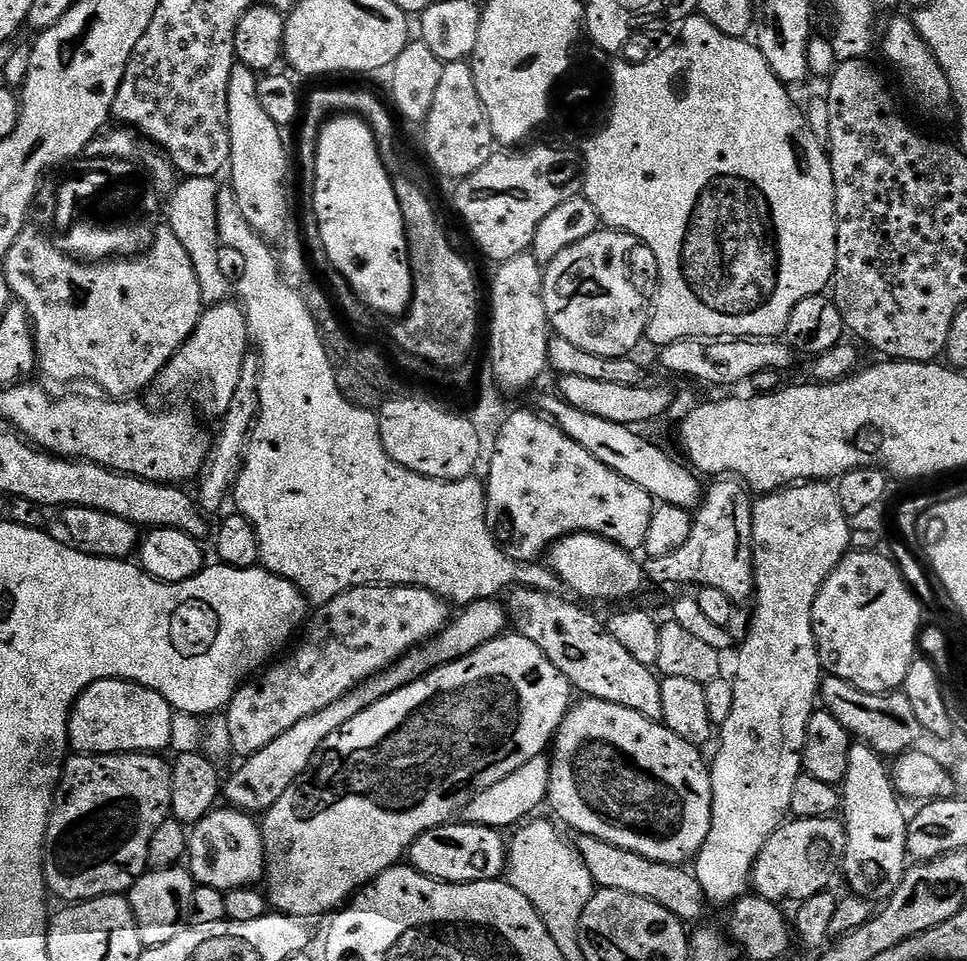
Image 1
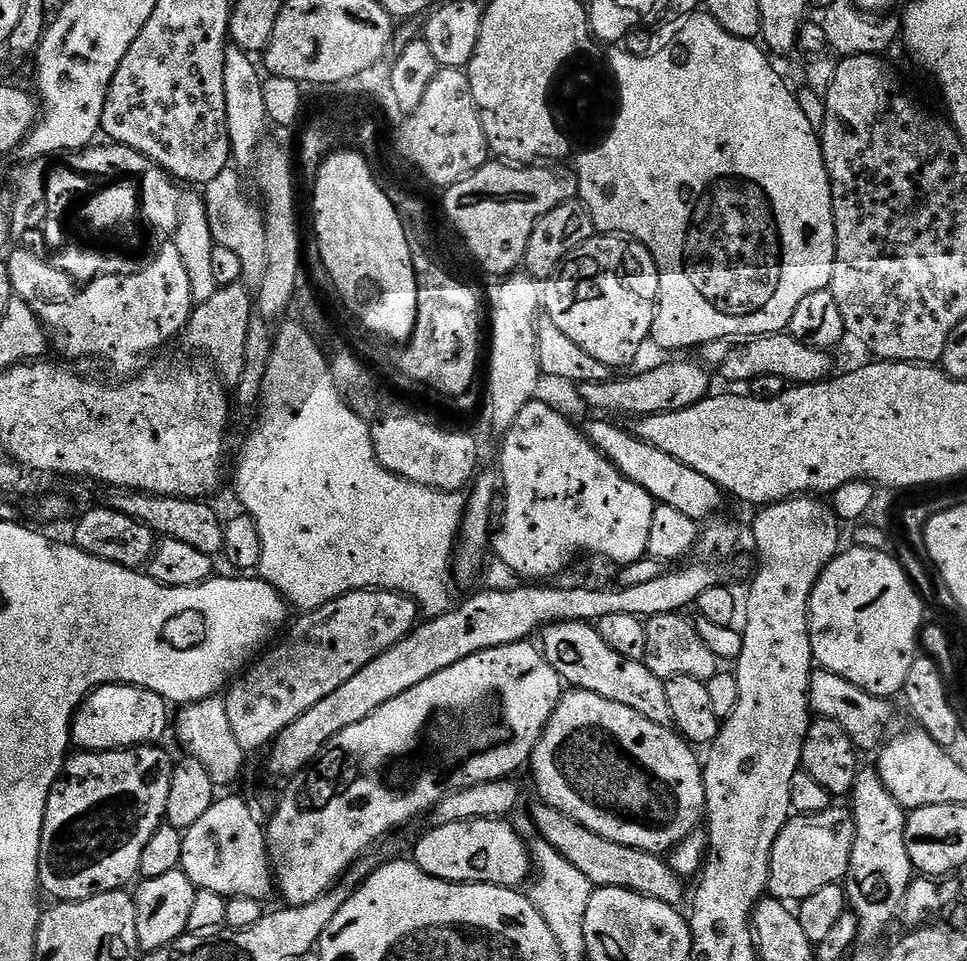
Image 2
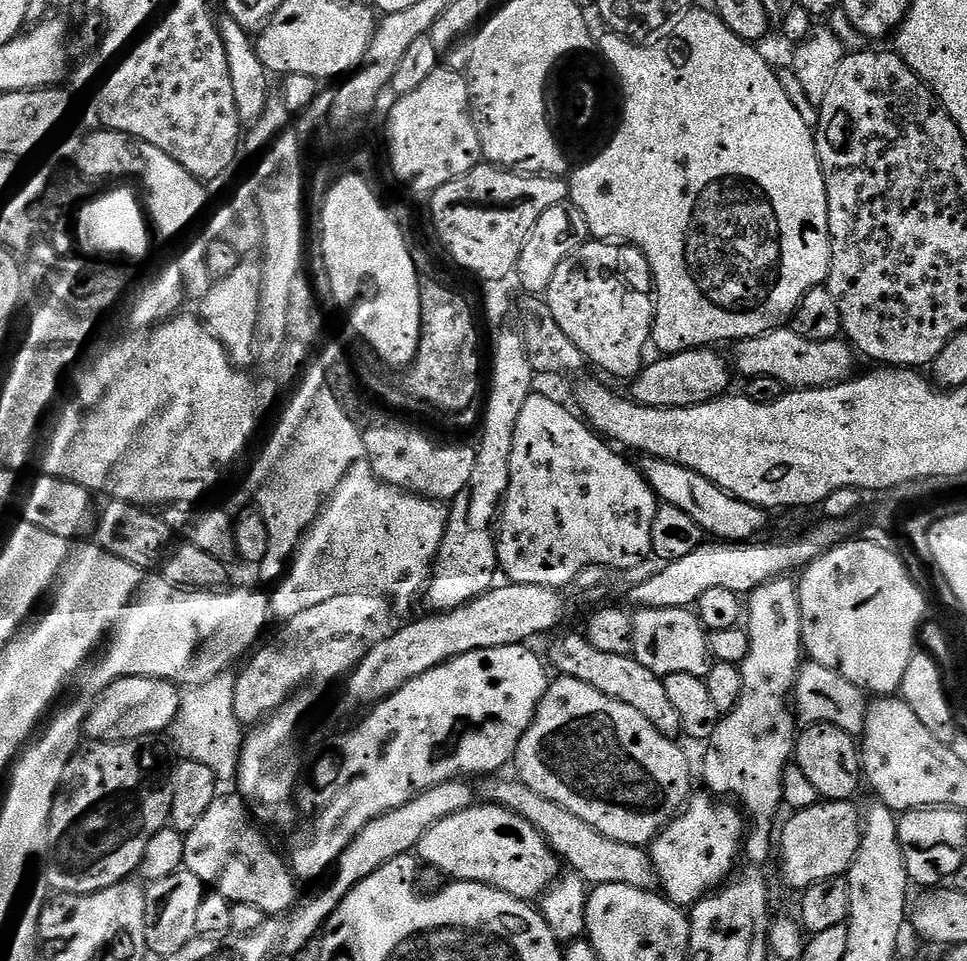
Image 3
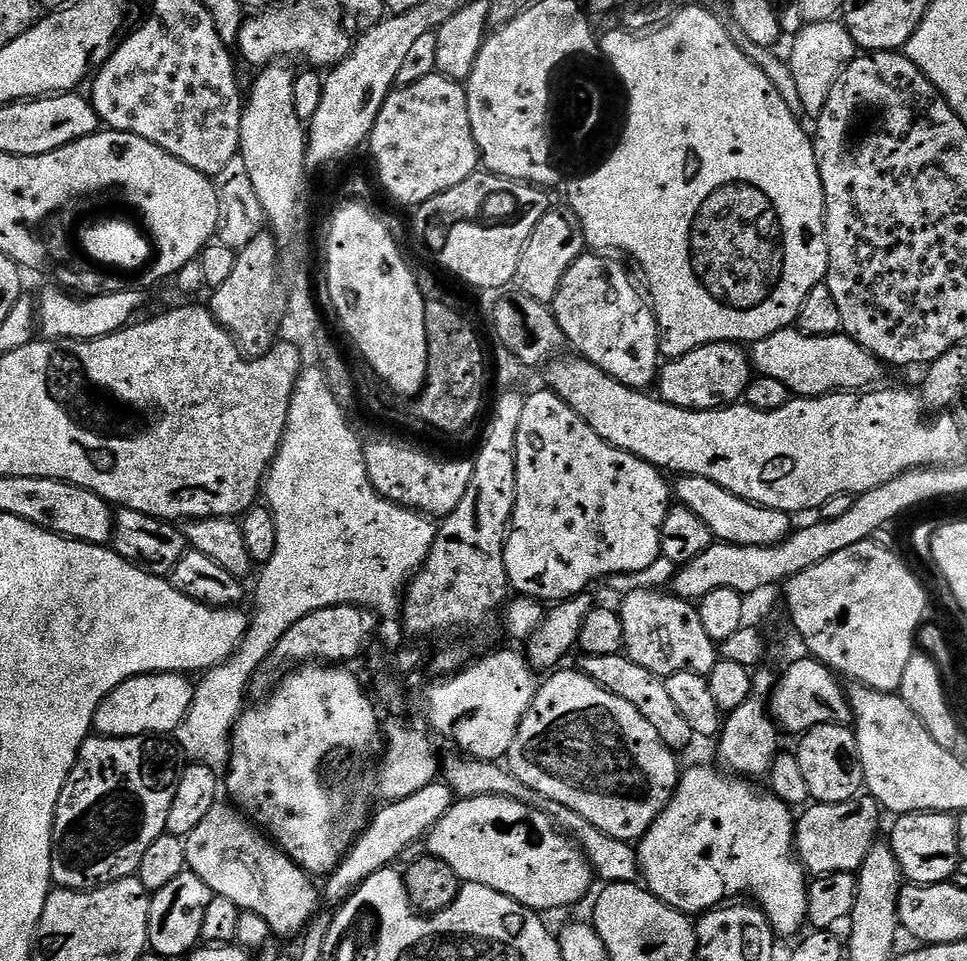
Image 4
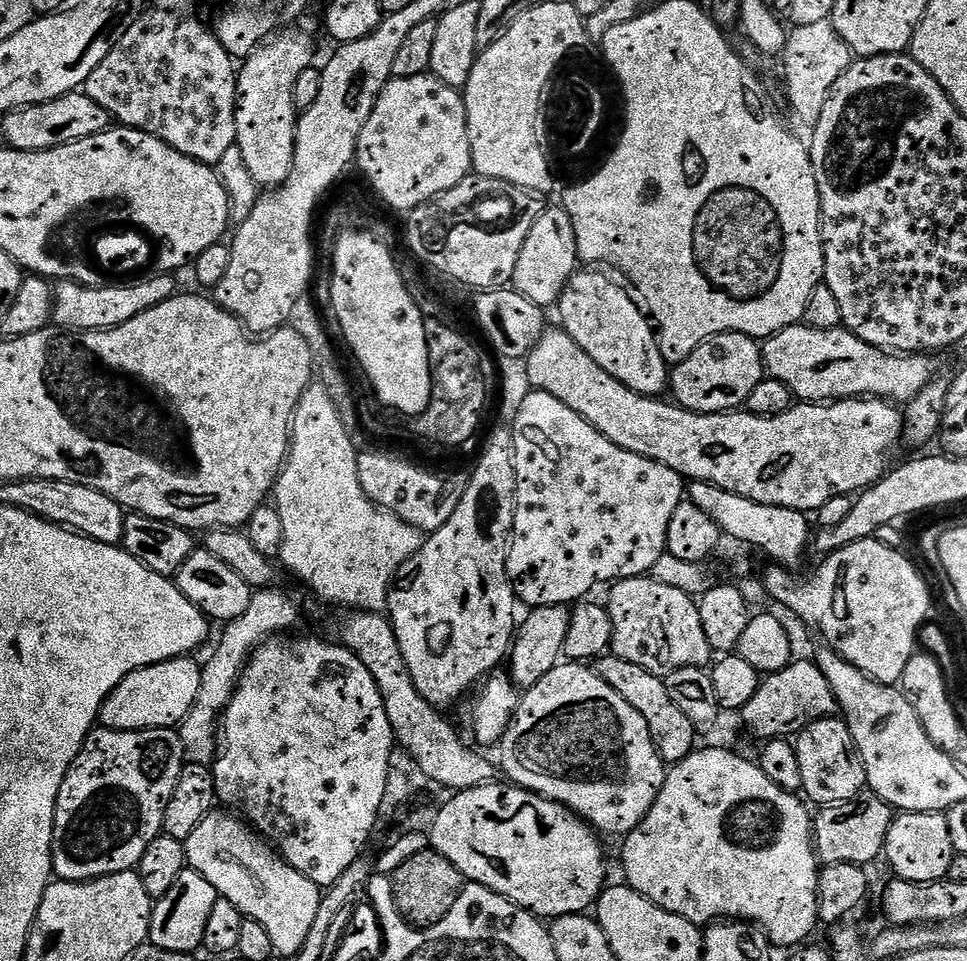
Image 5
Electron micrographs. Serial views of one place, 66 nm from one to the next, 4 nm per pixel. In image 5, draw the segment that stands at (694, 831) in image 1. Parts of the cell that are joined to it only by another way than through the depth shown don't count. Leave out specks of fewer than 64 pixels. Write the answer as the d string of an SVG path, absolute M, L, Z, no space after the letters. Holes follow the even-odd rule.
M580 662L557 664L542 682L519 697L516 713L500 739L498 751L499 767L516 787L565 804L597 833L609 832L617 838L633 832L642 818L650 814L650 806L654 806L666 775L666 761L656 749L646 718L642 718L642 714L638 714L638 710L634 710L634 706L591 667Z

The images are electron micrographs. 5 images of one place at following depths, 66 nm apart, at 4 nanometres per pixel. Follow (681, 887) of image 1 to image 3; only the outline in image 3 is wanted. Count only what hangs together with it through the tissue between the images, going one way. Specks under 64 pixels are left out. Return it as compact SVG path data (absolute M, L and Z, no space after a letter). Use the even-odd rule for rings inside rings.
M496 774L481 779L478 784L485 801L499 804L501 808L508 808L514 814L526 818L532 826L544 835L546 842L552 847L553 852L560 857L565 865L568 864L575 875L584 879L589 886L601 884L610 886L634 886L638 890L653 891L657 887L656 871L652 861L652 853L647 847L630 842L618 842L614 838L606 838L590 822L582 822L578 814L570 814L566 806L558 806L558 802L550 802L550 798L542 798L538 790L530 790L519 778L512 780L499 780Z

